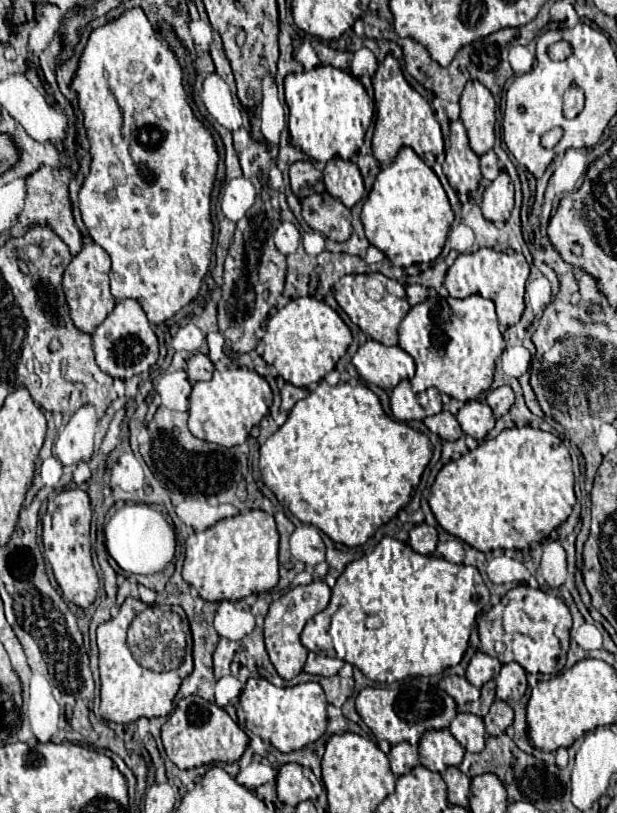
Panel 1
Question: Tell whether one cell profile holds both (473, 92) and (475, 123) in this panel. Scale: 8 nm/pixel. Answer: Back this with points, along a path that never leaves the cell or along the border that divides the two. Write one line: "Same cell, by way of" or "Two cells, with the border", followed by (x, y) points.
Same cell, by way of (474, 123)

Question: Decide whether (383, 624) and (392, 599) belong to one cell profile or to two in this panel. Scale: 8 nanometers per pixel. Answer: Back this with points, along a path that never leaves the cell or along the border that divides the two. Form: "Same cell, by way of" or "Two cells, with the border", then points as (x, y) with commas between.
Same cell, by way of (389, 611)

